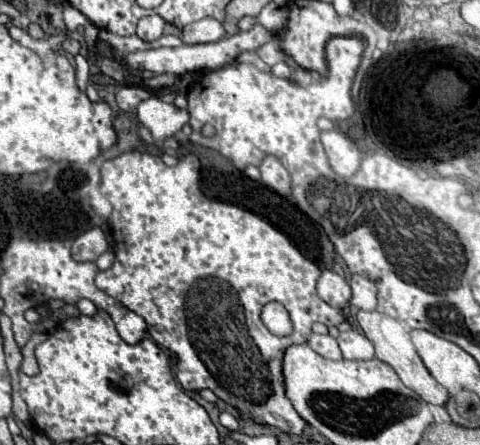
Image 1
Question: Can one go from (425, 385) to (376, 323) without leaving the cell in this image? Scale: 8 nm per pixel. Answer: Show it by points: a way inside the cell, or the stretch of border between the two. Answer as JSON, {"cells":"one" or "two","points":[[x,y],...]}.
{"cells":"one","points":[[378,335]]}

